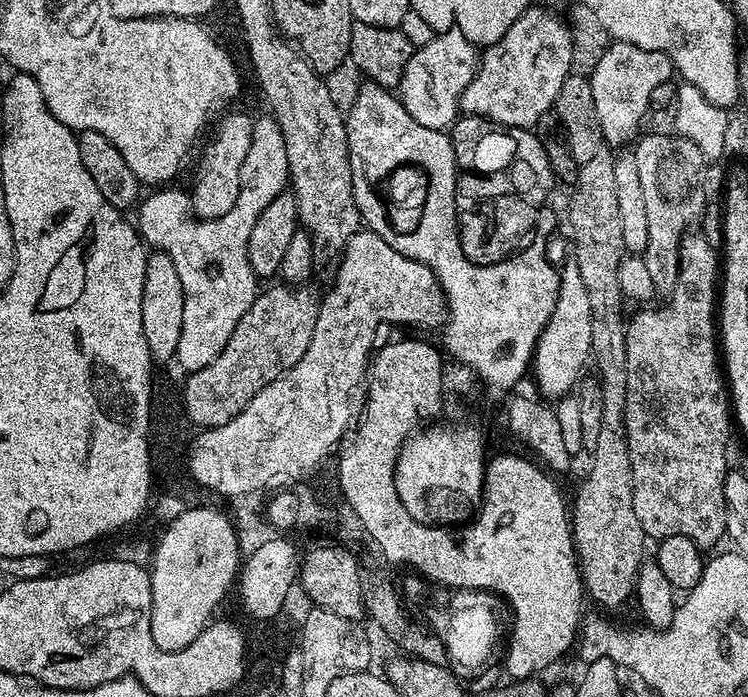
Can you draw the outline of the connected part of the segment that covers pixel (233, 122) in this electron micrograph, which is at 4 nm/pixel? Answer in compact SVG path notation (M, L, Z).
M232 112L216 128L216 137L204 148L204 157L200 160L200 169L196 172L196 185L190 188L190 208L201 220L213 220L234 202L238 202L238 186L242 174L242 162L250 151L250 134L252 133L251 115L244 112Z

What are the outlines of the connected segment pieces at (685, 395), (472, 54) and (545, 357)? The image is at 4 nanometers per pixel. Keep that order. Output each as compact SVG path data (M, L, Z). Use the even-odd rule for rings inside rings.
M685 235L680 241L680 274L670 289L672 297L665 308L656 308L653 312L640 312L627 321L626 334L626 410L624 411L624 429L632 467L632 493L634 494L634 514L638 514L638 522L642 526L645 537L659 542L671 536L690 538L701 550L709 550L721 539L725 539L726 498L724 497L724 480L730 471L728 465L728 424L730 428L730 396L722 379L722 368L718 363L718 328L714 323L714 305L718 300L718 252L704 236Z
M449 30L436 35L426 46L415 49L406 62L398 95L410 118L423 128L451 129L458 119L460 99L476 73L478 48L463 33Z
M568 258L560 268L558 302L554 304L554 313L550 322L539 336L533 356L532 375L534 374L539 395L546 400L563 399L569 395L585 373L584 366L591 359L593 344L593 310L590 307L589 294L583 285L578 264L574 258Z

